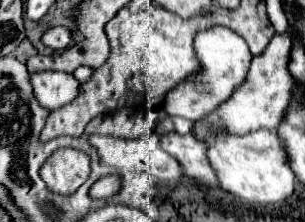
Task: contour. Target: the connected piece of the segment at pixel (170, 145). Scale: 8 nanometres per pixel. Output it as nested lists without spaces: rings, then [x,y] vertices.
[[[190,131],[188,135],[168,135],[162,137],[162,147],[178,159],[178,163],[184,167],[186,175],[190,179],[194,179],[198,185],[208,187],[208,189],[218,189],[218,177],[216,171],[210,167],[208,161],[208,143],[198,139],[194,131]]]

